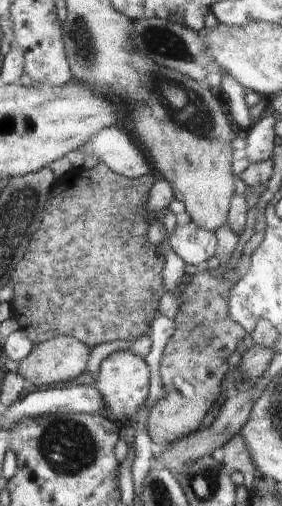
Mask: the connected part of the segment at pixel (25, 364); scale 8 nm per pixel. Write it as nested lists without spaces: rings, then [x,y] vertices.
[[[55,335],[55,338],[33,344],[30,354],[19,361],[18,373],[33,386],[69,382],[85,372],[90,354],[91,348],[85,346],[79,339],[67,335]]]

